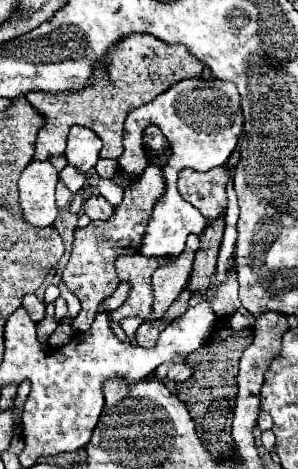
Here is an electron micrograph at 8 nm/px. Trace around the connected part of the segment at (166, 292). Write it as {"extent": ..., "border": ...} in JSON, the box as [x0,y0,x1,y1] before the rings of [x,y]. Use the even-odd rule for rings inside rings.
{"extent":[146,234,200,320],"border":[[[190,234],[184,252],[174,262],[168,262],[166,266],[156,268],[156,272],[152,274],[152,284],[156,284],[154,304],[152,304],[152,314],[146,320],[164,318],[170,304],[180,296],[180,292],[184,290],[192,274],[192,264],[194,264],[194,256],[198,248],[200,248],[198,236]]]}

